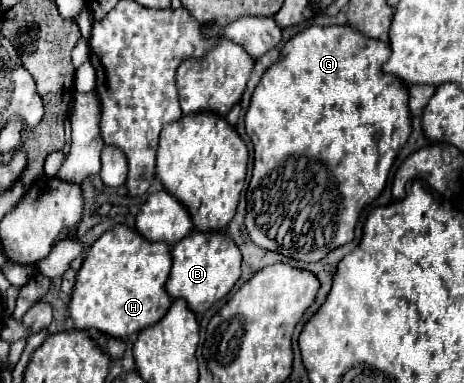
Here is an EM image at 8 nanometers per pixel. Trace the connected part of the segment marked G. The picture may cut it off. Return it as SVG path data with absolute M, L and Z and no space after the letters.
M348 24L346 26L310 26L302 32L298 32L294 38L290 38L286 42L286 46L282 48L280 60L264 72L262 80L258 82L258 86L252 94L250 108L246 112L246 134L250 136L250 140L254 144L254 170L252 170L250 186L246 190L246 204L248 204L246 206L246 230L256 246L286 254L288 258L294 258L294 260L320 262L328 252L352 242L360 212L364 210L366 204L376 200L378 194L384 190L390 168L394 164L394 158L400 152L400 148L408 142L410 132L412 132L406 84L398 76L382 72L382 64L388 62L390 54L392 54L392 50L386 42L368 38L362 32L358 32L356 28L350 28Z

